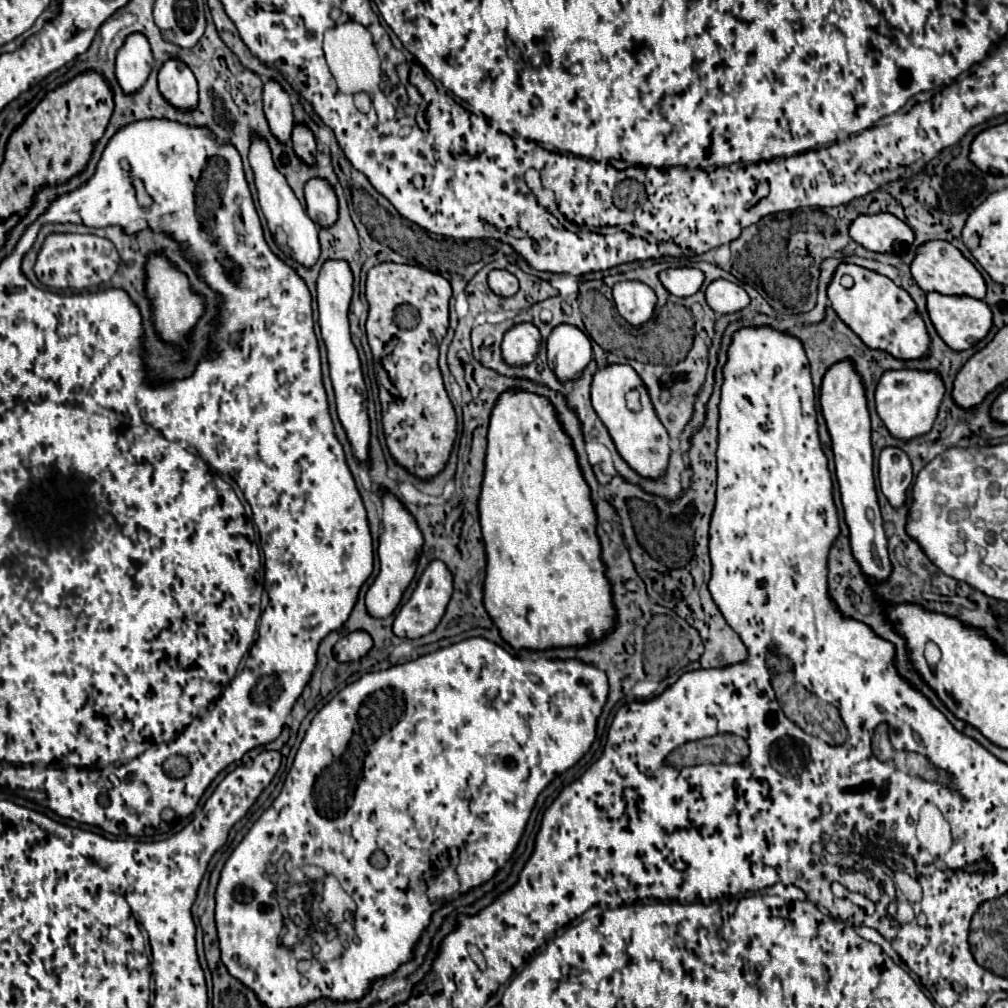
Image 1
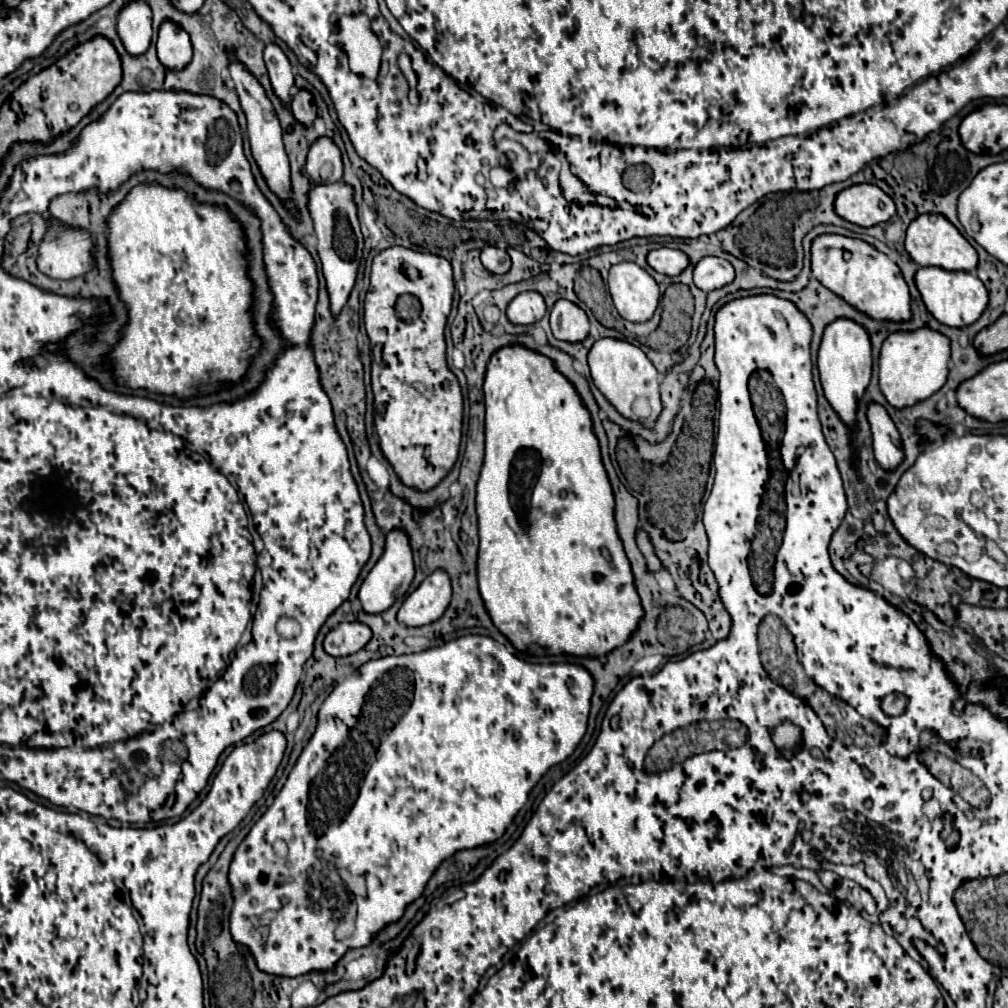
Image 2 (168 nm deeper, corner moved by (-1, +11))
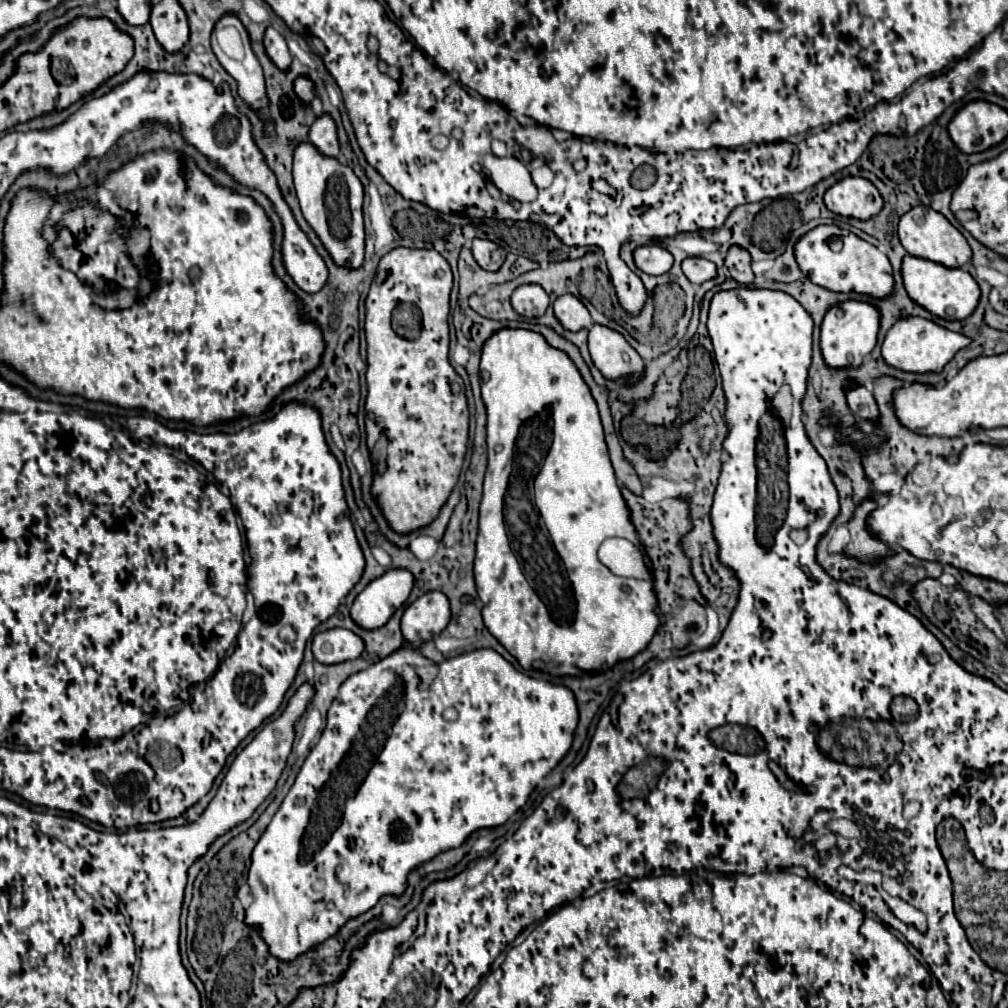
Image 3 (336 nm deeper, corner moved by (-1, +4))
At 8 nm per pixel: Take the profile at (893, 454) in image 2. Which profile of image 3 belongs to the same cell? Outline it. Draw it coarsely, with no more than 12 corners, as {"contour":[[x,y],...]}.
{"contour":[[865,387],[847,393],[847,405],[859,419],[877,419],[877,403]]}

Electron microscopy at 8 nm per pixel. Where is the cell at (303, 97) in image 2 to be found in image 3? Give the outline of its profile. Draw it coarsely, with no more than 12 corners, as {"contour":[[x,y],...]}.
{"contour":[[299,77],[295,93],[305,105],[315,97],[311,79]]}

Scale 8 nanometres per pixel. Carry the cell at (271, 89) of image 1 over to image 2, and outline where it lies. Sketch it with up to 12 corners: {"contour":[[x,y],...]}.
{"contour":[[277,44],[265,46],[275,94],[289,102],[291,62]]}

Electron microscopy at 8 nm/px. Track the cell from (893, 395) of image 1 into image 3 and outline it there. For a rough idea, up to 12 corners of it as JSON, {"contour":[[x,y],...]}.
{"contour":[[923,317],[899,319],[881,345],[885,363],[939,373],[969,337]]}

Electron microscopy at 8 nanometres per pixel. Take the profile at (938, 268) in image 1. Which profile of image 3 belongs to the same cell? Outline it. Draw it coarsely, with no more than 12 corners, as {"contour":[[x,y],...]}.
{"contour":[[923,205],[899,221],[909,255],[965,267],[967,239],[941,213]]}

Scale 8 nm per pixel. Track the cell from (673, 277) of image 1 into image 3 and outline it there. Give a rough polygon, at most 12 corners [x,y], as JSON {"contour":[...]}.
{"contour":[[637,247],[635,265],[649,275],[665,275],[673,255],[663,247]]}

